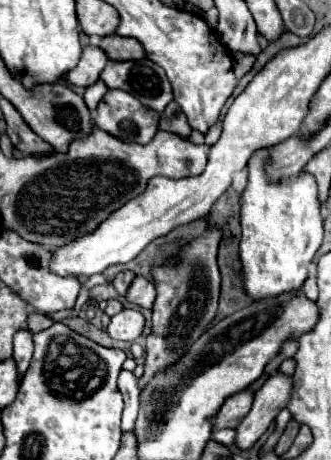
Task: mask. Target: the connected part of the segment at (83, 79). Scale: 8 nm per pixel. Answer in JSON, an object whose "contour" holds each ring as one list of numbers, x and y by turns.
{"contour":[[85,45,77,67,67,73,69,83,73,83,77,87,89,87,91,83,95,83,99,79,99,73,107,65,107,61,109,61,109,57,107,57,107,53,103,53,103,49,99,49,97,45]]}

